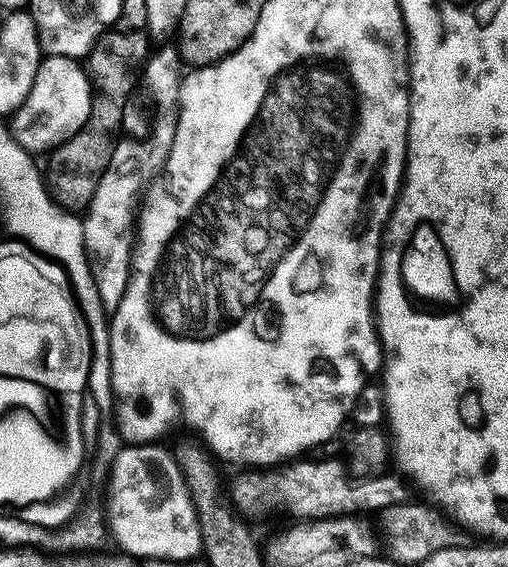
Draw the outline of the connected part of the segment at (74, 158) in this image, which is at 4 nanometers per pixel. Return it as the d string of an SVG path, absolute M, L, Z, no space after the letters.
M108 31L100 37L98 44L91 49L86 58L85 65L89 70L93 96L91 98L91 110L89 119L77 135L73 135L65 144L59 145L50 154L47 169L45 165L45 180L47 188L51 190L51 196L62 209L72 211L86 210L88 203L93 199L93 191L97 191L97 183L101 183L101 175L105 175L105 167L109 167L109 159L113 159L116 141L120 140L119 128L123 125L123 116L127 113L127 104L131 101L131 92L135 84L140 84L141 74L147 64L149 48L148 38L143 33L121 33Z

